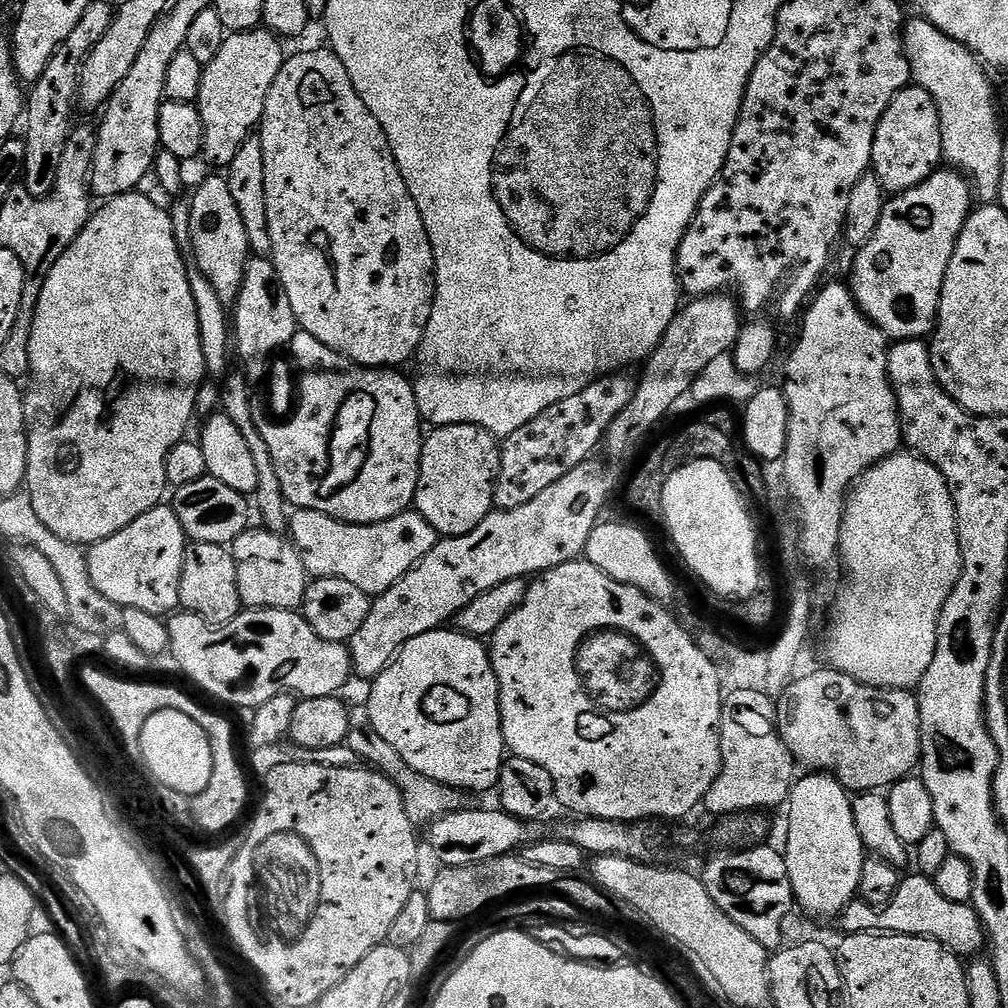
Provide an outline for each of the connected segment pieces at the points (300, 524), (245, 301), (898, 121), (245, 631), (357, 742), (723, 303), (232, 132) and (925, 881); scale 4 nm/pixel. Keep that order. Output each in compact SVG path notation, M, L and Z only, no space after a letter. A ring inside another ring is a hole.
M298 508L288 517L287 535L296 548L296 553L302 558L302 566L309 577L346 578L346 582L358 586L358 590L365 592L369 598L378 597L386 590L390 590L394 582L402 579L416 563L426 558L426 554L430 554L430 550L434 550L438 539L434 526L430 526L430 522L426 522L426 518L422 518L415 510L403 512L377 524L347 524L330 518L318 510Z
M268 258L249 259L244 271L242 290L235 304L230 308L230 332L234 337L234 352L240 355L243 371L249 381L256 382L264 376L268 368L268 356L279 348L287 349L298 331L294 318L294 309L290 307L290 298L280 284L276 265Z
M915 86L894 94L894 102L886 106L872 143L872 168L885 193L899 194L918 186L941 167L943 160L944 143L934 98L925 88Z
M258 608L255 610L241 611L240 615L235 616L230 622L222 625L215 625L203 620L200 616L195 616L193 612L185 612L177 610L167 617L168 629L170 630L170 656L176 659L176 664L201 688L204 692L209 692L216 700L221 700L224 704L233 704L236 708L248 708L247 710L255 710L258 706L262 706L262 702L270 702L270 698L274 698L274 694L279 692L290 692L297 698L309 700L310 698L326 698L327 696L336 696L348 684L348 679L353 679L352 656L348 653L347 644L339 644L338 642L326 642L322 638L318 638L318 634L314 634L314 630L310 630L310 626L304 621L303 615L296 610L282 610L281 608Z
M353 707L349 711L346 744L365 765L375 768L384 773L385 776L389 776L400 787L400 792L404 796L406 814L412 819L413 824L427 826L447 812L459 812L461 808L465 807L465 793L434 782L430 778L410 770L410 766L406 766L406 762L402 762L402 754L398 754L398 750L394 750L394 746L390 746L390 742L384 741L374 730L374 726L368 717L367 707Z
M731 295L689 299L676 313L674 322L670 322L662 342L658 342L651 356L643 361L644 373L639 373L634 398L630 398L630 406L626 406L626 410L622 410L609 426L606 448L608 446L614 455L620 456L631 444L638 443L683 396L691 393L692 383L700 377L702 370L706 370L706 366L710 366L710 362L714 362L714 358L731 353L741 323L742 309Z
M261 26L252 28L248 32L234 32L225 35L222 42L222 50L218 50L218 58L214 62L204 65L202 74L202 86L198 90L198 98L194 102L202 114L202 150L200 156L209 164L209 169L226 170L230 162L242 150L242 142L246 142L259 129L260 119L266 110L266 94L270 94L270 86L274 86L274 78L282 70L286 59L286 51L280 44L275 32L268 31Z
M905 875L894 898L890 898L890 902L882 908L872 908L859 898L853 900L838 920L838 923L845 928L843 931L848 934L875 932L898 936L921 936L927 940L937 940L939 944L946 946L961 958L972 958L983 953L986 948L984 927L978 914L972 909L971 903L950 902L950 898L942 898L942 894L936 889L933 877L915 875Z

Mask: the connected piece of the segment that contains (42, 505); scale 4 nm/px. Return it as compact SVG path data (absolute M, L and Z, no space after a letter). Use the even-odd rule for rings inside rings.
M138 191L111 197L107 202L101 204L104 205L101 208L99 205L93 211L87 226L80 231L78 238L74 238L74 242L64 251L62 258L58 258L58 262L54 262L54 266L43 279L44 285L42 286L40 297L36 303L34 318L32 319L32 329L30 330L30 346L28 347L30 350L30 366L28 367L26 391L23 393L24 427L28 430L28 475L26 477L26 491L29 498L34 502L34 514L38 514L38 518L42 518L46 530L54 530L54 534L58 534L58 538L81 546L91 546L102 542L106 538L110 538L114 534L118 534L118 530L130 526L134 522L134 518L142 518L142 514L146 514L151 508L155 508L157 504L165 499L164 491L169 491L170 488L168 479L166 478L166 454L170 454L170 450L174 450L177 442L185 439L189 435L188 423L191 422L192 416L195 417L197 415L196 399L200 393L200 387L206 383L202 338L198 338L198 310L194 306L194 294L190 294L190 282L188 281L189 267L186 263L184 264L184 258L180 254L182 252L182 245L175 240L171 215L165 209L155 205L151 201L150 196L143 196Z

